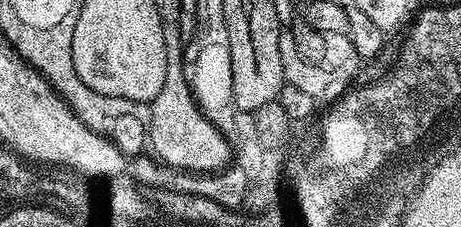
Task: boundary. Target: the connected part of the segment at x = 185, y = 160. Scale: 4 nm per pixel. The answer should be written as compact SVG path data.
M179 65L179 77L175 81L164 80L161 90L150 104L151 119L148 142L150 148L170 168L188 169L191 172L214 172L222 170L231 159L231 146L219 130L199 110L190 80L187 65Z

